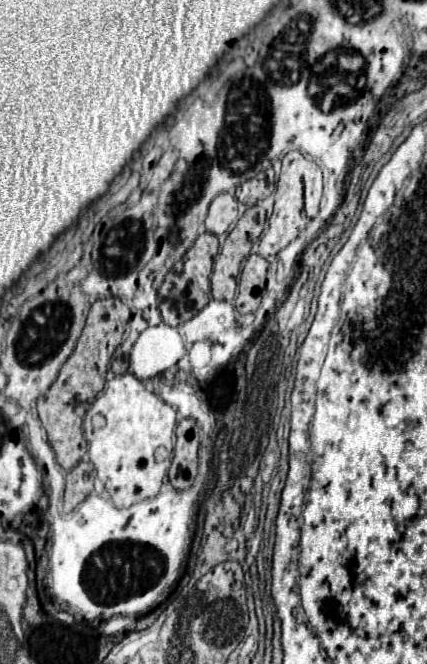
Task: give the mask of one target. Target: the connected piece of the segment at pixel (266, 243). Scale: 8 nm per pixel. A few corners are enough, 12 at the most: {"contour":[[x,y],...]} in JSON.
{"contour":[[302,153],[282,159],[260,255],[274,257],[316,215],[322,171]]}

